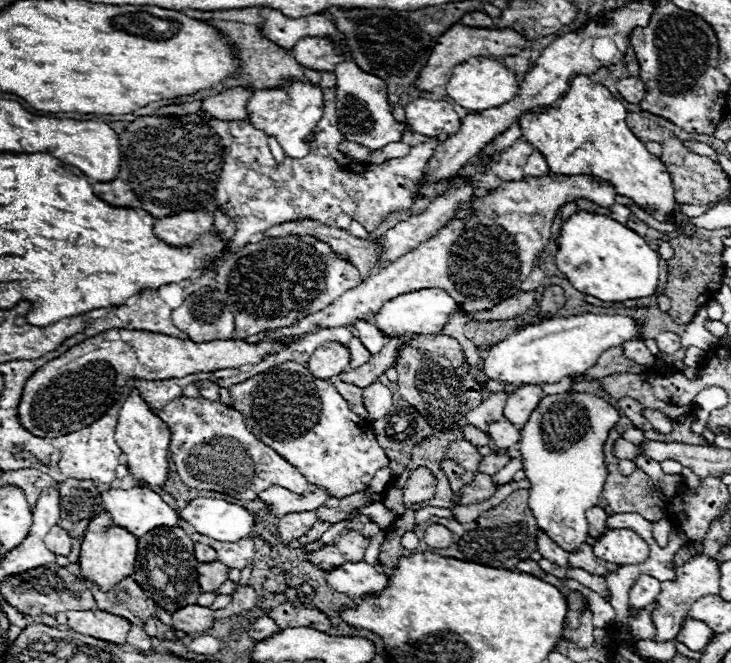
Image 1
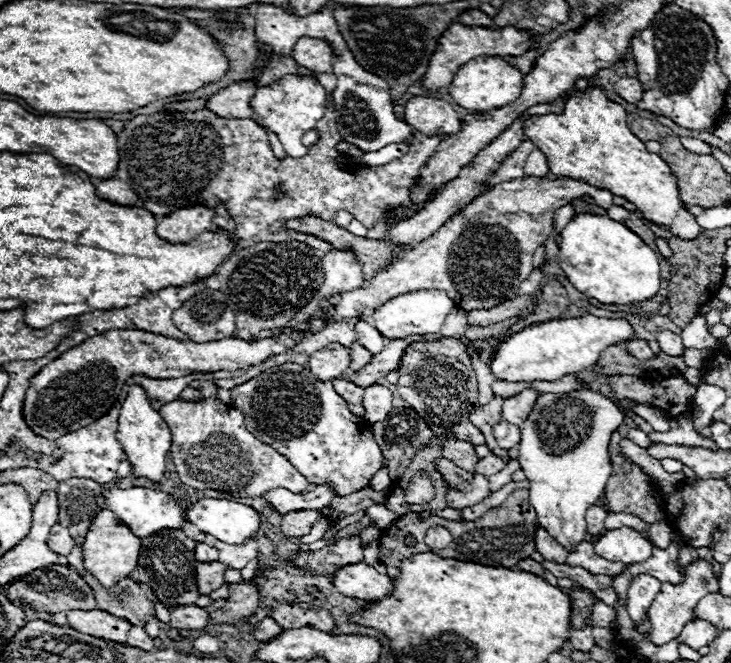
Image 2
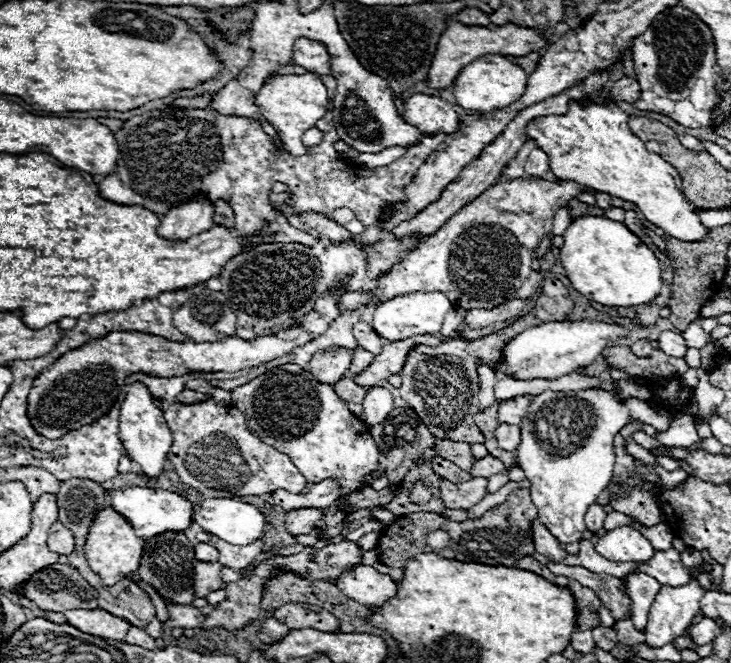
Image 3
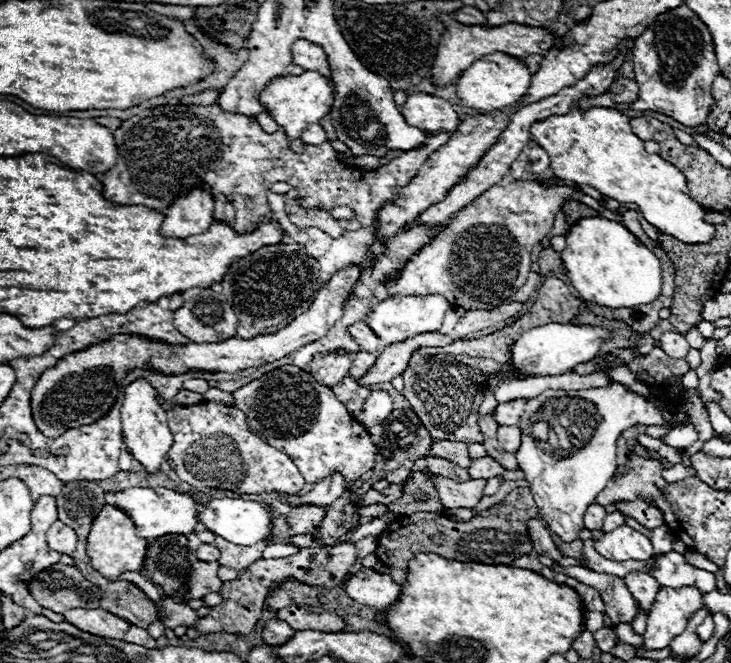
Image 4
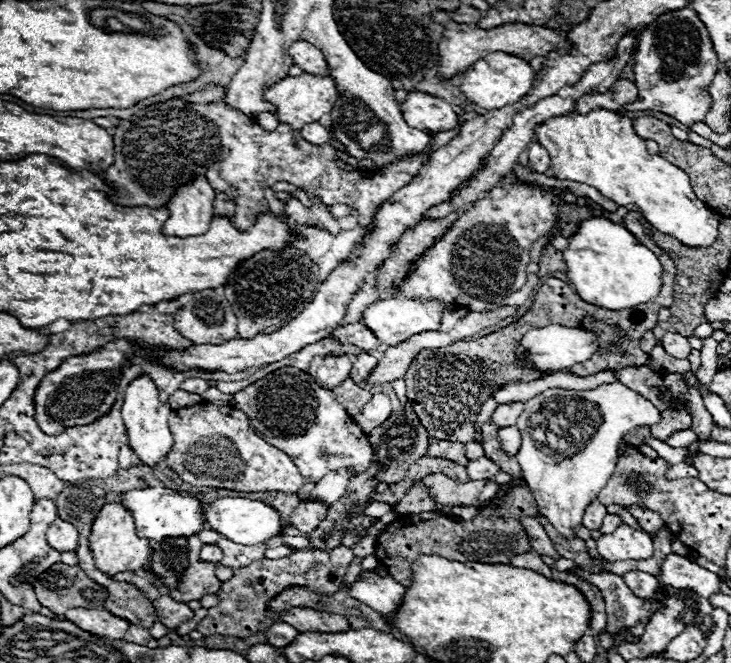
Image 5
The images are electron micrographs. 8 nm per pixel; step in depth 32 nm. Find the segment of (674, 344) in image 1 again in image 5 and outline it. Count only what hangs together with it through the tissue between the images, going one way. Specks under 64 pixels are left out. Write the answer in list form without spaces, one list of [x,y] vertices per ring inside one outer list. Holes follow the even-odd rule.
[[[666,332],[660,338],[660,346],[674,358],[686,358],[690,354],[690,350],[692,350],[690,344],[688,344],[688,338],[684,338],[678,332]]]

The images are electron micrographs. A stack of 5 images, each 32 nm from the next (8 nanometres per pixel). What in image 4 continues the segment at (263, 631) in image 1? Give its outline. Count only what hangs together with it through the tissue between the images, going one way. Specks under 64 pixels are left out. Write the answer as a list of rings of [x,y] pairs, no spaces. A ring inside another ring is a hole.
[[[276,618],[268,620],[266,626],[262,628],[262,640],[264,640],[264,644],[268,644],[268,646],[282,644],[282,642],[286,642],[292,634],[294,634],[294,630],[292,630],[286,622],[280,622],[280,620],[276,620]]]

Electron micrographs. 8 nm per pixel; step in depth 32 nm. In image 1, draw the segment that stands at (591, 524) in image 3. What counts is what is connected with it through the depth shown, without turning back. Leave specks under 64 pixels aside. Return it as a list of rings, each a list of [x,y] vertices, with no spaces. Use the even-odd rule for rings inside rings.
[[[592,506],[586,512],[588,524],[590,524],[590,536],[592,538],[600,538],[606,532],[606,512],[600,506]]]

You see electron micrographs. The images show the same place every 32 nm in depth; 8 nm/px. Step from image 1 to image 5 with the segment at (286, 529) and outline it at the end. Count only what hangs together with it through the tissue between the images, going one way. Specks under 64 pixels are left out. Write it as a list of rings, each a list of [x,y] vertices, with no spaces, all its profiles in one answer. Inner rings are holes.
[[[302,502],[294,508],[288,520],[298,532],[310,534],[310,530],[314,530],[326,518],[326,512],[328,512],[328,506],[320,502]]]

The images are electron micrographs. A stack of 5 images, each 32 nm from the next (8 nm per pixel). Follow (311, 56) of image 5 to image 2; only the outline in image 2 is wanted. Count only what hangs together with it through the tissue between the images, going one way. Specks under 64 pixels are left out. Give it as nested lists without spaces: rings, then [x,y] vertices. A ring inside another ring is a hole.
[[[300,38],[292,50],[292,56],[298,66],[304,66],[316,74],[332,72],[332,64],[336,60],[336,54],[332,52],[332,46],[326,40],[318,38]]]

